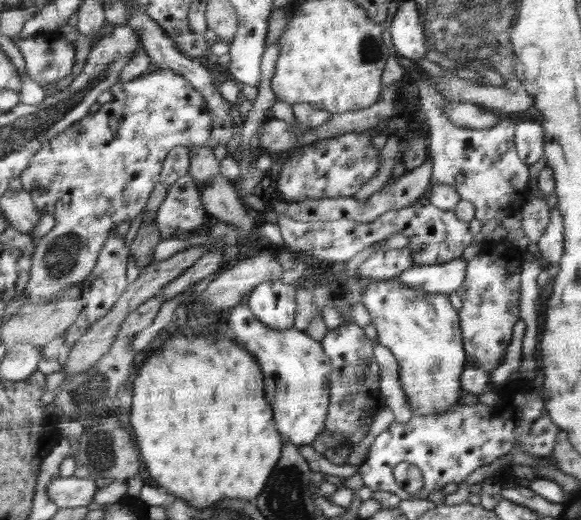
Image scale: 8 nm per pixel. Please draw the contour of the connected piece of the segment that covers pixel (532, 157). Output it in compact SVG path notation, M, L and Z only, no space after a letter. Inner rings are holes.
M538 118L520 121L516 125L515 146L517 154L526 165L534 165L545 153L546 135L544 124Z

